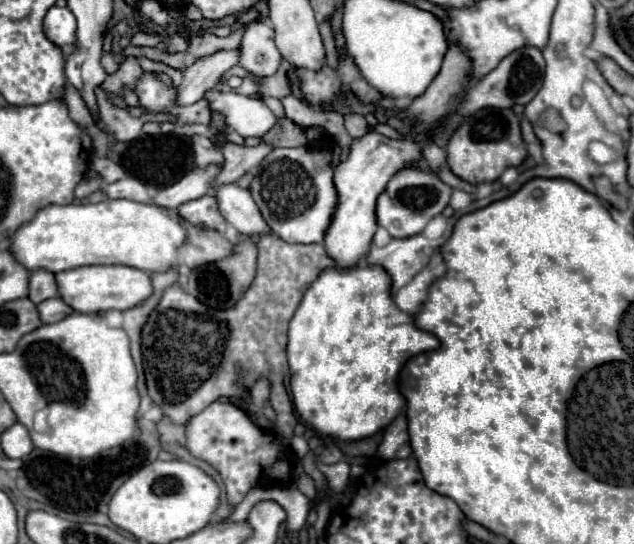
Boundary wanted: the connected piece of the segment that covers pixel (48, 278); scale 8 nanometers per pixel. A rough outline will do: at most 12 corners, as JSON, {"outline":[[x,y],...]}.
{"outline":[[34,271],[28,297],[38,305],[58,295],[54,273]]}

